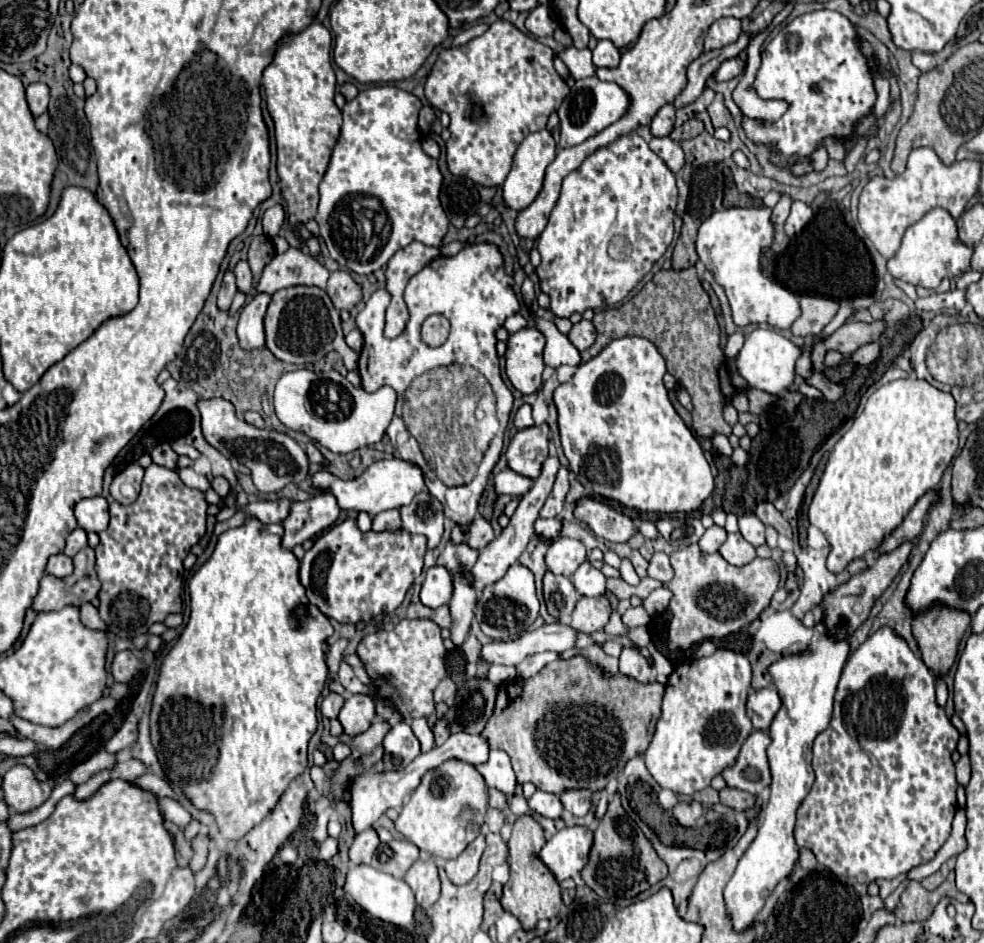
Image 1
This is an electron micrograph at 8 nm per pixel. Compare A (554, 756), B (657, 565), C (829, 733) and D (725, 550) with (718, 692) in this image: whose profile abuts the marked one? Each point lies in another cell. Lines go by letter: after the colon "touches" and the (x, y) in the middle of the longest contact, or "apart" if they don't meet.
A: touches (662, 701)
B: apart
C: apart
D: apart

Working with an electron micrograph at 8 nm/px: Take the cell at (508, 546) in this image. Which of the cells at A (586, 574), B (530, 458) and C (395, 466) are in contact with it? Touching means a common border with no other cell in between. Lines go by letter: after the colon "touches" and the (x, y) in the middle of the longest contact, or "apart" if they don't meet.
A: apart
B: touches (541, 467)
C: apart

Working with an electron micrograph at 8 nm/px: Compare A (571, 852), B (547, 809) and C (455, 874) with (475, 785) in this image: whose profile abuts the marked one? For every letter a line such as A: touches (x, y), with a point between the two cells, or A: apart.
A: apart
B: apart
C: touches (464, 848)

